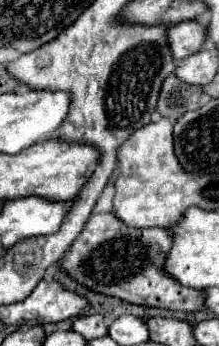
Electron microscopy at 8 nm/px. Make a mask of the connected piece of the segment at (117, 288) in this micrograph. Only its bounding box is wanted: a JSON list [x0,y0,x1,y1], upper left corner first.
[62,213,202,311]

